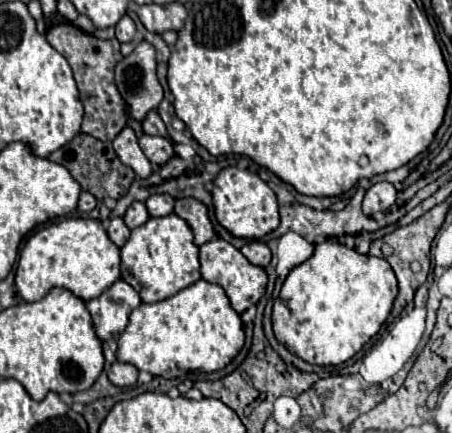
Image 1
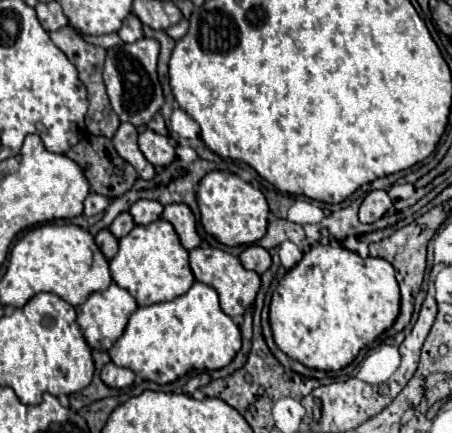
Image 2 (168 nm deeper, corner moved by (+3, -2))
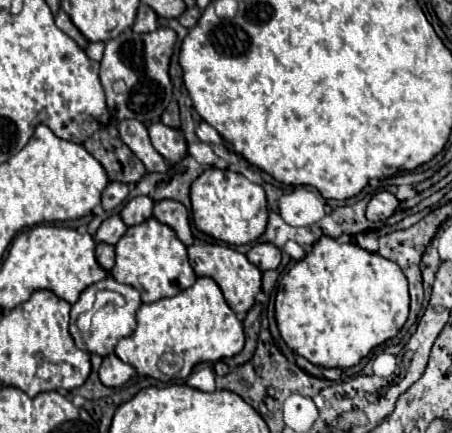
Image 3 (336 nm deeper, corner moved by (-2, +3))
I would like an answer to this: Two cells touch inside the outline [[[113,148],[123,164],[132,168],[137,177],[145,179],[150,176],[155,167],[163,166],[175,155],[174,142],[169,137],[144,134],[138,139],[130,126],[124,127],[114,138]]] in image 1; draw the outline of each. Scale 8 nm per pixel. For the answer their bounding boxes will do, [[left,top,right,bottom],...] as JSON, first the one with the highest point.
[[113,126,155,179],[139,134,175,167]]

